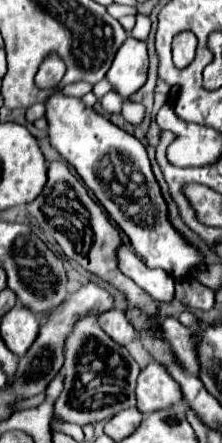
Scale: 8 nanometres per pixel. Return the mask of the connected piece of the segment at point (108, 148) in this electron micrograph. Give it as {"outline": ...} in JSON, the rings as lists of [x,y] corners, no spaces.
{"outline":[[[46,58],[36,74],[38,88],[54,90],[44,102],[46,120],[50,128],[50,144],[66,162],[76,168],[84,184],[94,192],[94,196],[106,208],[110,218],[130,238],[134,252],[148,266],[162,268],[176,280],[182,280],[192,268],[202,262],[202,254],[194,246],[190,246],[168,222],[166,202],[152,174],[144,144],[132,134],[112,124],[108,118],[100,116],[94,108],[86,106],[82,98],[62,94],[58,90],[62,76],[64,64],[60,62],[60,58]]]}

